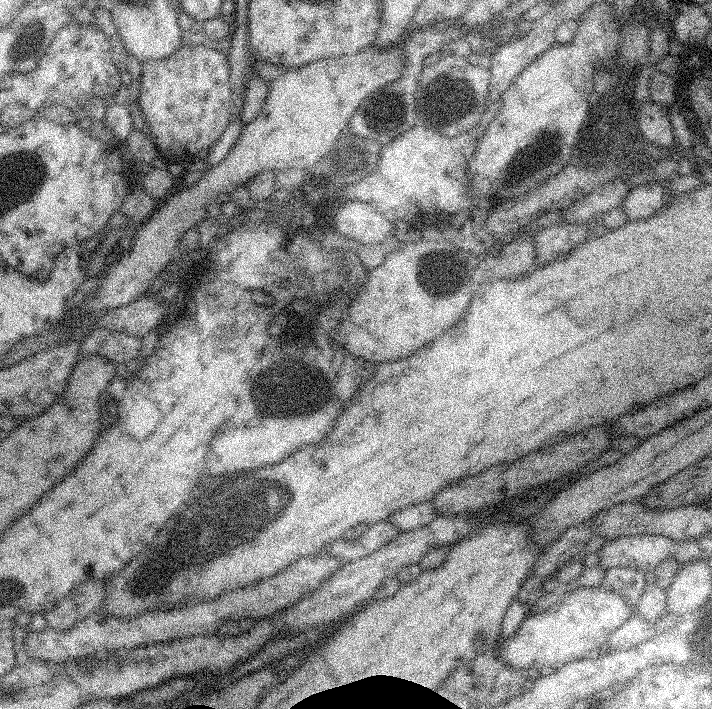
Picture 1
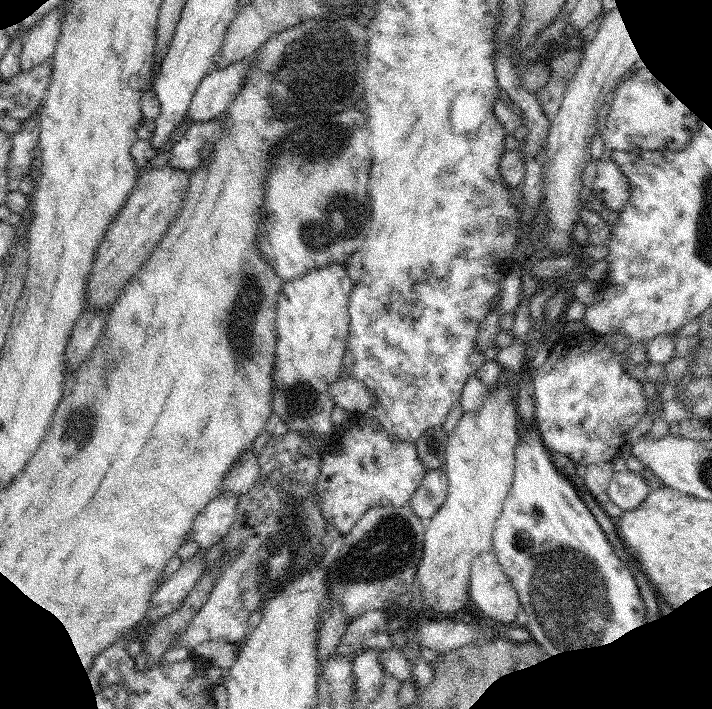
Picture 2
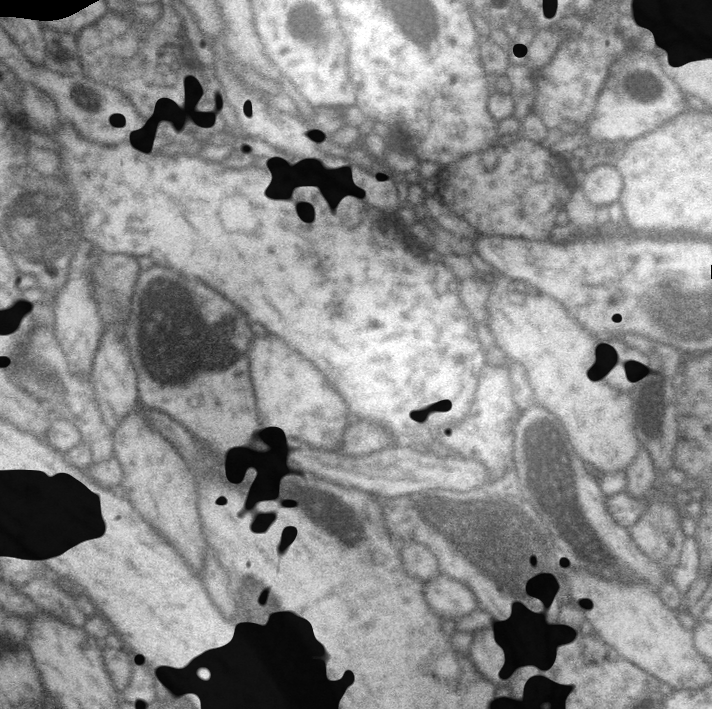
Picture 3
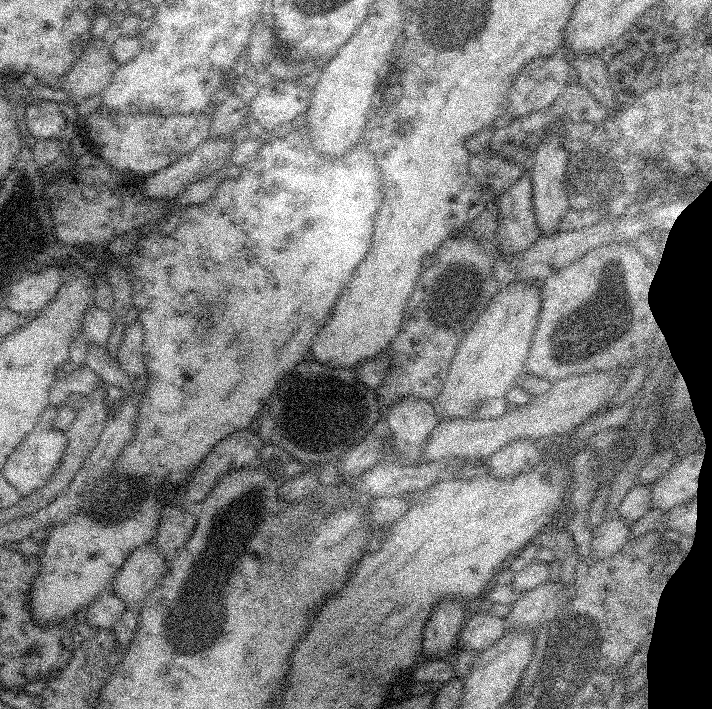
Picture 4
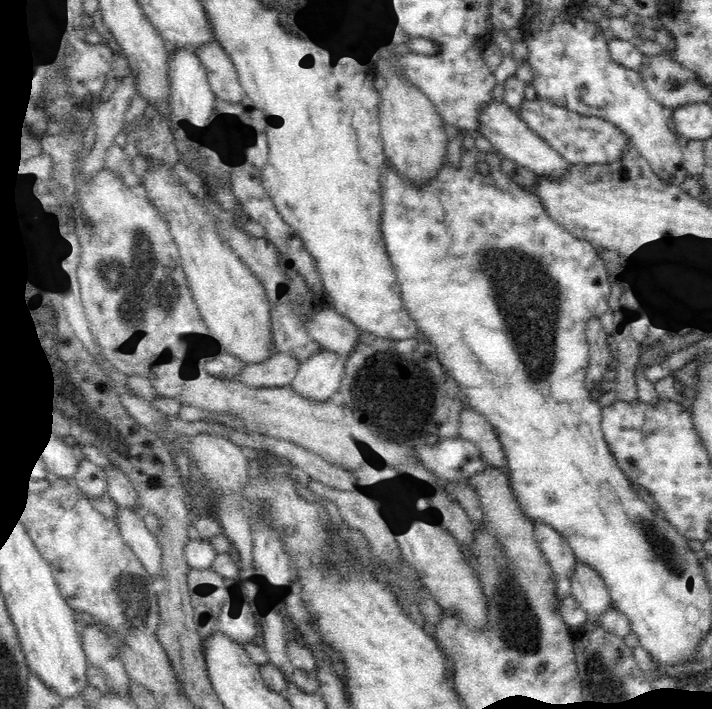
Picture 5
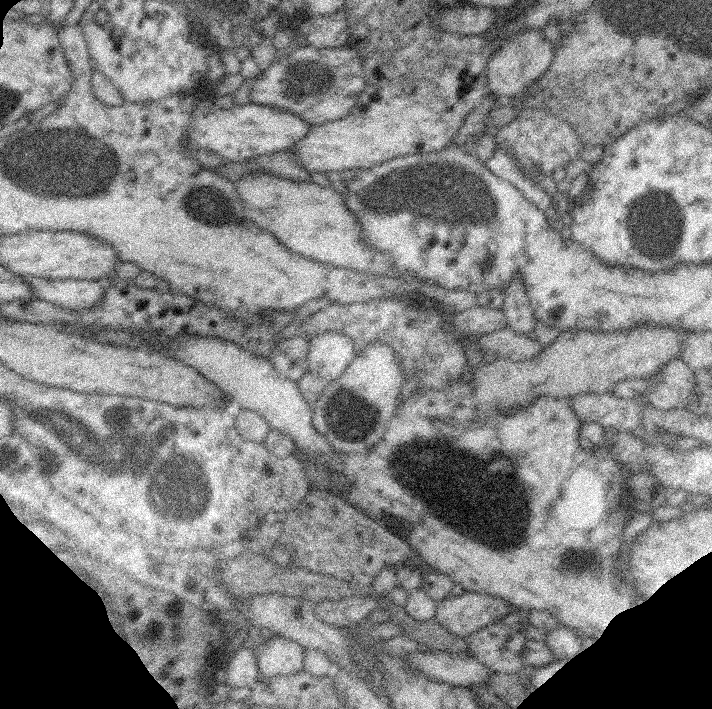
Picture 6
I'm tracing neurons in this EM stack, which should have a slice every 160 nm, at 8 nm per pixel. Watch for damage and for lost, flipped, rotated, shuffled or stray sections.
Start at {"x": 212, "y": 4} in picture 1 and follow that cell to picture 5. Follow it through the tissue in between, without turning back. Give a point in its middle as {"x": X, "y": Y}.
{"x": 694, "y": 121}

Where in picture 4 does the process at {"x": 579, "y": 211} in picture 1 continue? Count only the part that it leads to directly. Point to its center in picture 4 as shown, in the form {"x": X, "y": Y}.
{"x": 102, "y": 614}

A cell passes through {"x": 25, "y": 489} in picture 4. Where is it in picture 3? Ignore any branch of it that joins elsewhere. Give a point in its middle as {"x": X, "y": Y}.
{"x": 625, "y": 511}

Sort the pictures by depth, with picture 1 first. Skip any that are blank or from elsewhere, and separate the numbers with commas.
1, 2, 3, 4, 5, 6

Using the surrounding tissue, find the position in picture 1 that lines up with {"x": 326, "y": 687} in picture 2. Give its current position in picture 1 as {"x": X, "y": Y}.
{"x": 579, "y": 14}

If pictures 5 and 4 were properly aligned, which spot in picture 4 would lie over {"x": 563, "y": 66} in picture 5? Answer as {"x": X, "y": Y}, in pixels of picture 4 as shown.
{"x": 188, "y": 73}

